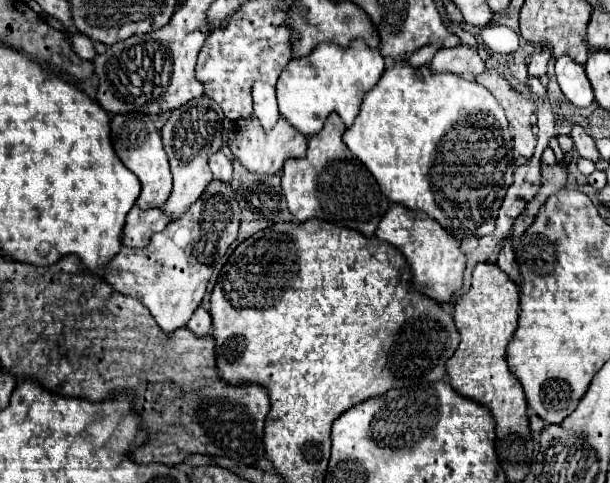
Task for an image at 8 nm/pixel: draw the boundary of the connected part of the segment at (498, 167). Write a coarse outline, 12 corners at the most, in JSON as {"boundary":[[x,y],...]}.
{"boundary":[[395,61],[343,141],[457,239],[513,183],[477,81]]}

